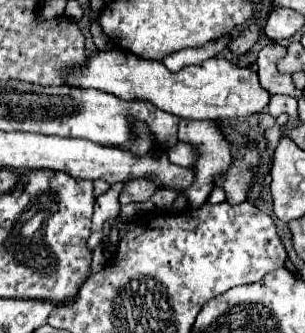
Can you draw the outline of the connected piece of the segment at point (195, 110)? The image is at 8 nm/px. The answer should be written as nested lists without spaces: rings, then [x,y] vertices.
[[[109,50],[95,52],[83,68],[67,70],[65,80],[71,86],[97,88],[115,94],[121,100],[151,102],[155,108],[185,120],[217,120],[259,114],[271,98],[271,94],[261,88],[253,68],[239,68],[225,58],[209,58],[203,64],[169,72],[157,60],[145,60],[125,50]]]

